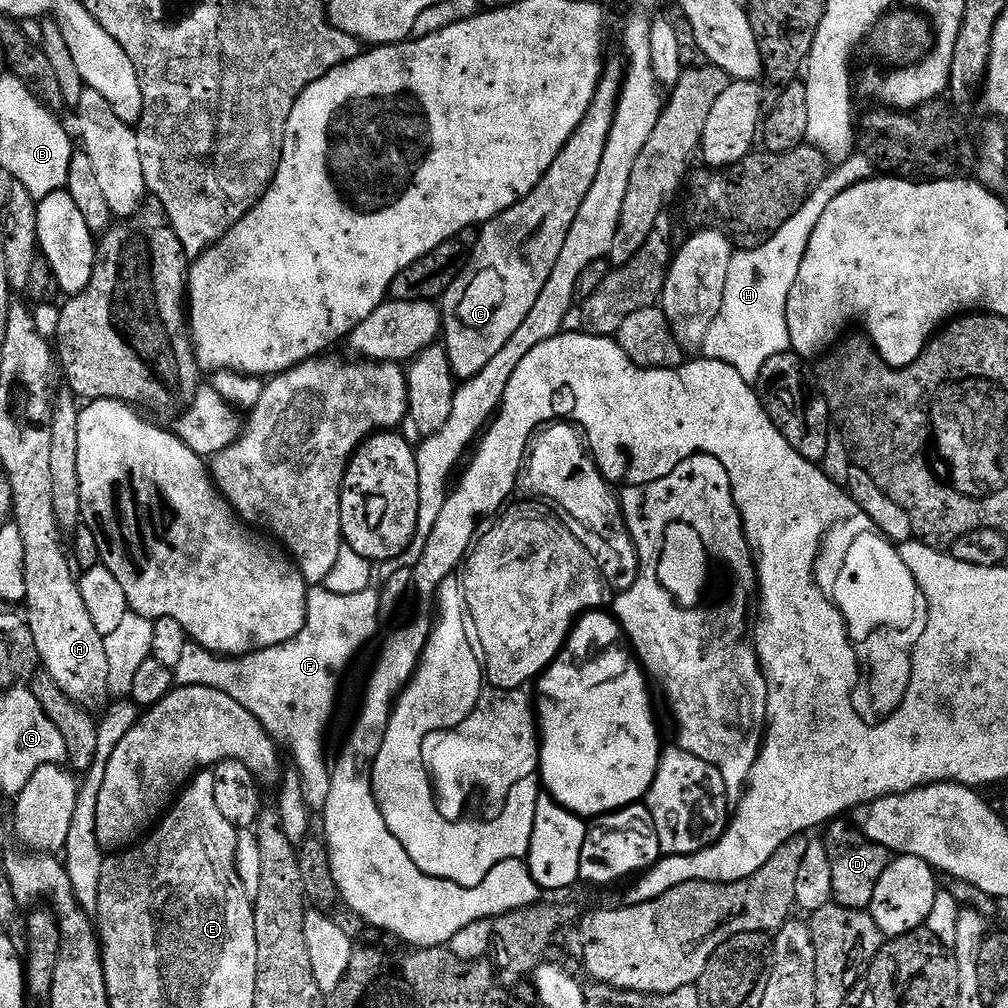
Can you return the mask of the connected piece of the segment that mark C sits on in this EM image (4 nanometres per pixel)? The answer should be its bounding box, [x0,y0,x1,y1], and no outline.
[442,63,625,381]

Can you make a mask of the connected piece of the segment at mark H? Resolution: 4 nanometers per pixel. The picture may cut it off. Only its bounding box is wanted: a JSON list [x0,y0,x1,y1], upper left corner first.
[703,150,874,382]

